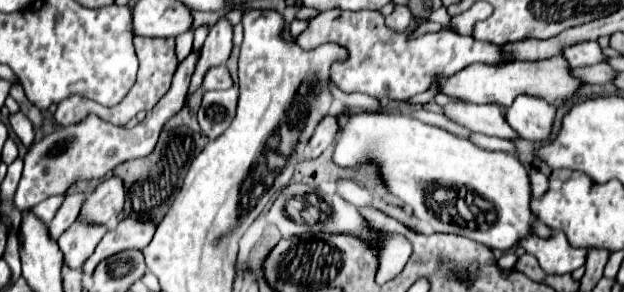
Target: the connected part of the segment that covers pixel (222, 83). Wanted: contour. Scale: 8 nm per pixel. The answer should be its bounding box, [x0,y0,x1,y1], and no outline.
[204,66,234,90]

